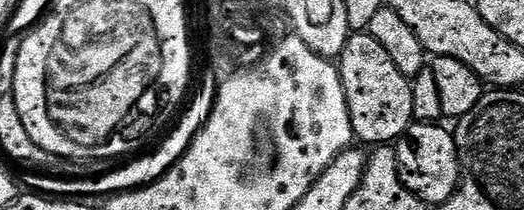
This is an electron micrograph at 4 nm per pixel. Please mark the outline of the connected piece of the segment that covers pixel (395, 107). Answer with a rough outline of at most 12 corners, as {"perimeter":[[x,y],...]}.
{"perimeter":[[368,33],[337,58],[358,142],[394,144],[415,119],[412,80]]}

